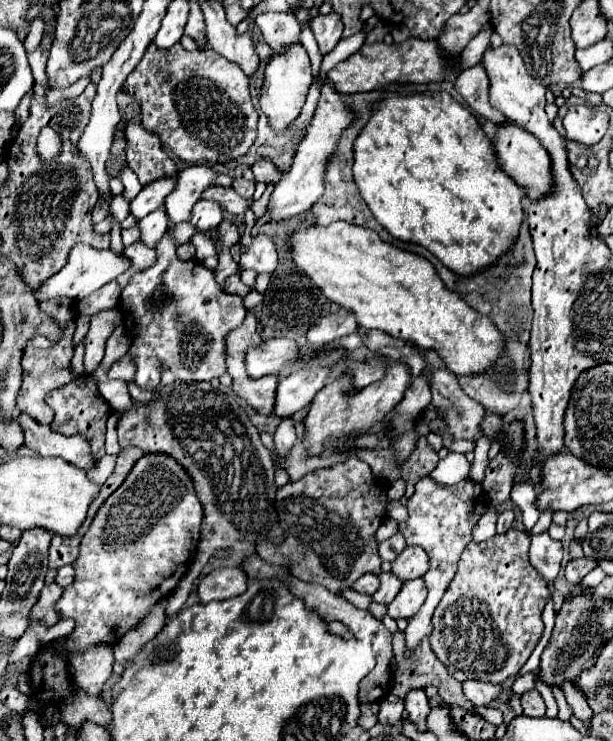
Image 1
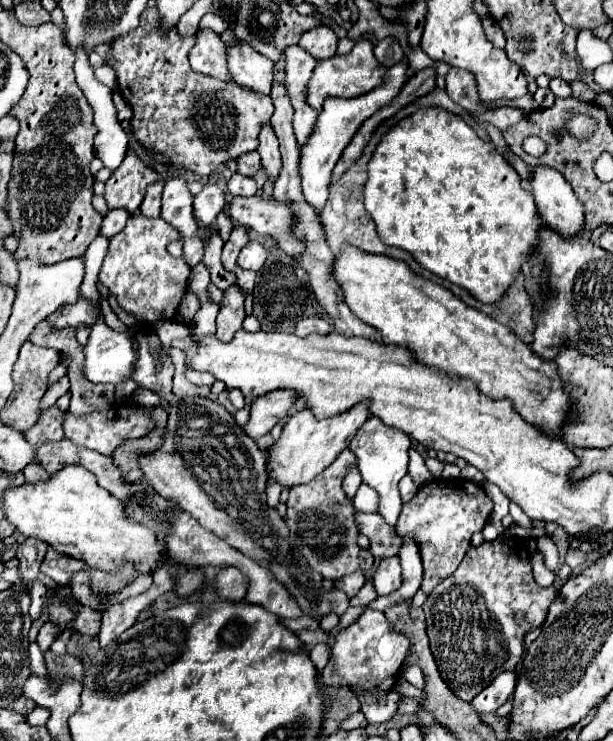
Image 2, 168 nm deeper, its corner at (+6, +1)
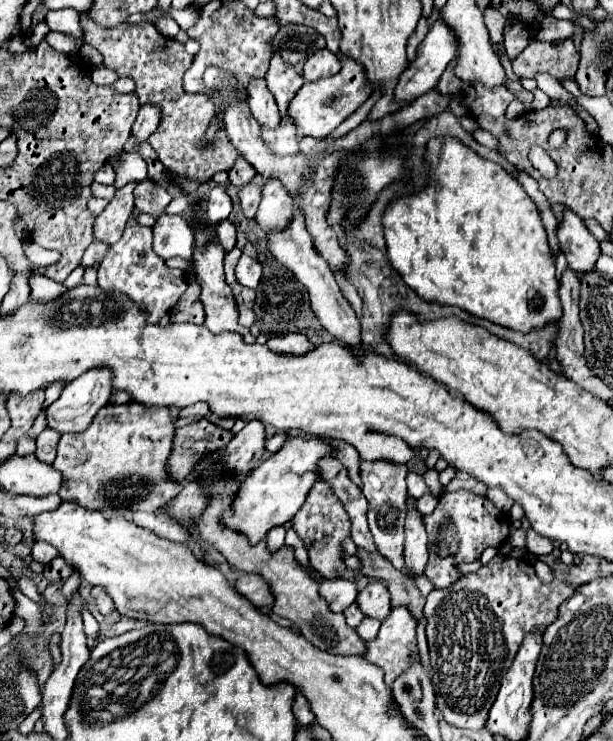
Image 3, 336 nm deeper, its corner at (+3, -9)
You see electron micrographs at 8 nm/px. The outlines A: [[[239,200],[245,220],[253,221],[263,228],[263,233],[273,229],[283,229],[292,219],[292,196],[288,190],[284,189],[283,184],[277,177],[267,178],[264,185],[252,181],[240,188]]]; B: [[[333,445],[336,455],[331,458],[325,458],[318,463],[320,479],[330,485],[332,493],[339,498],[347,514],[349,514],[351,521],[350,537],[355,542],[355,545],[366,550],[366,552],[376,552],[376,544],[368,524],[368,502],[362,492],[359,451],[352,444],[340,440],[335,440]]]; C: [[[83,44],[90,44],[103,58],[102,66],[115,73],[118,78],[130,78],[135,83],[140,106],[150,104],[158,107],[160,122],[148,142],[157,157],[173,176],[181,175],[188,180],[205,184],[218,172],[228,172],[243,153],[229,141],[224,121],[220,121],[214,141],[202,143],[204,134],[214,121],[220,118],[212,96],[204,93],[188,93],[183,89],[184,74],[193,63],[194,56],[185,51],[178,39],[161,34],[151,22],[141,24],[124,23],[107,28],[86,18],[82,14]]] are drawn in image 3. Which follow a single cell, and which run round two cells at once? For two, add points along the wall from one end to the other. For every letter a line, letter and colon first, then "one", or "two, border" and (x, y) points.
A: two, border (262, 186), (260, 200), (253, 220)
B: two, border (335, 455), (348, 471), (348, 475), (361, 487)
C: one

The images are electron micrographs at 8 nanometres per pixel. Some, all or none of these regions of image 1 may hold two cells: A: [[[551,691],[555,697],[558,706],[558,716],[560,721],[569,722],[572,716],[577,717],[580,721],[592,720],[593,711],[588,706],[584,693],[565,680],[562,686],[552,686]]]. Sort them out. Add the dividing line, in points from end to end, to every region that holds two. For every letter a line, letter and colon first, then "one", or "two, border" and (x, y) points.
A: two, border (560, 686), (564, 698), (574, 715)

